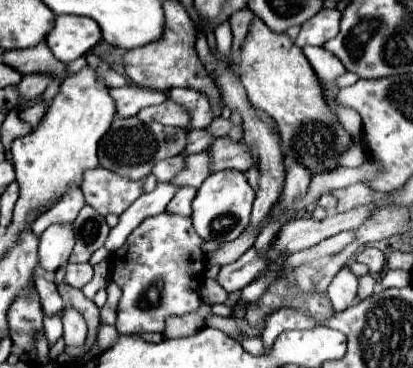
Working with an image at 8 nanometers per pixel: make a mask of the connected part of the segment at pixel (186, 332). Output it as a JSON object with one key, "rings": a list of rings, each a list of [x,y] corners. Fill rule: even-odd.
{"rings":[[[203,304],[196,312],[169,317],[165,322],[164,337],[178,339],[196,334],[205,327],[204,318],[212,314],[210,307]]]}

